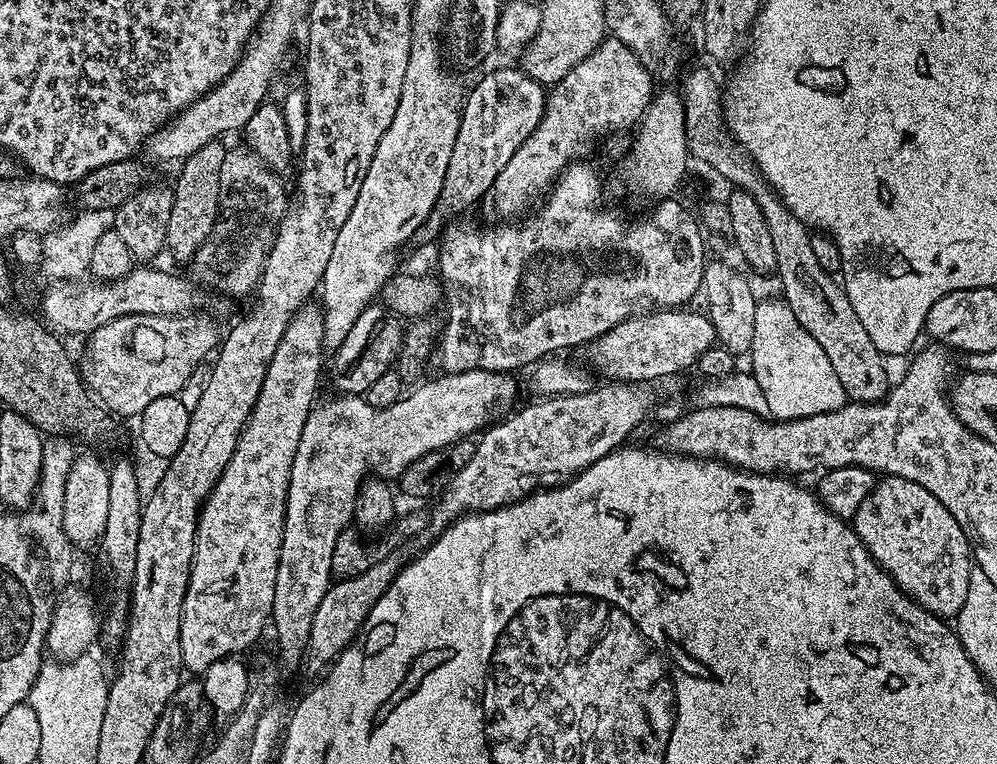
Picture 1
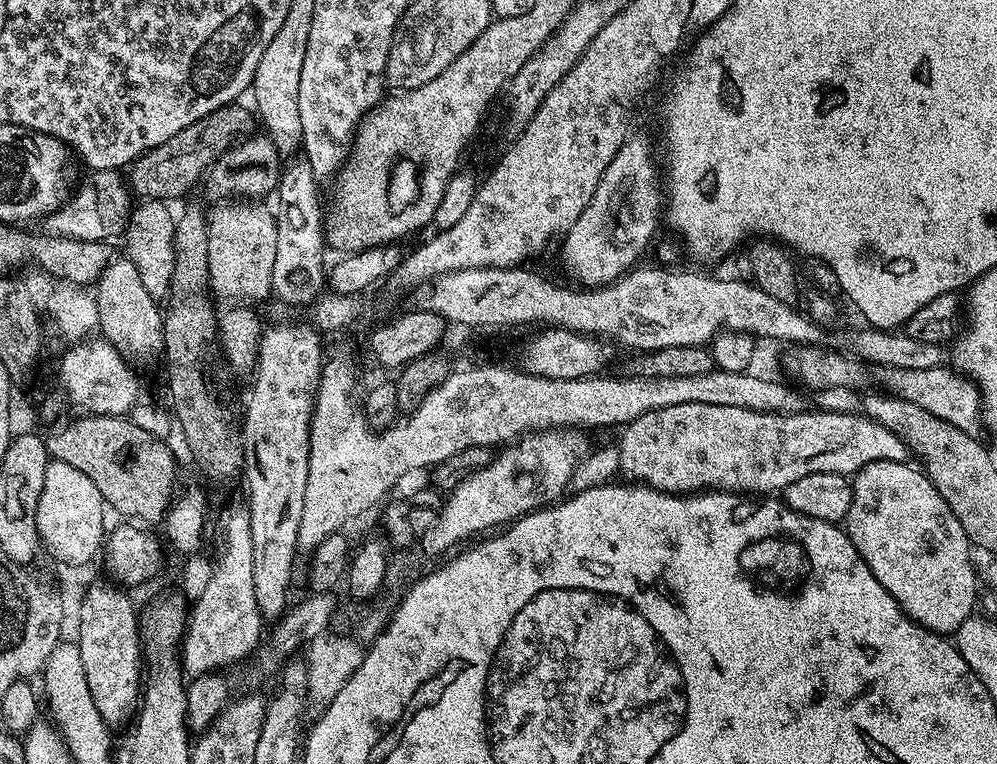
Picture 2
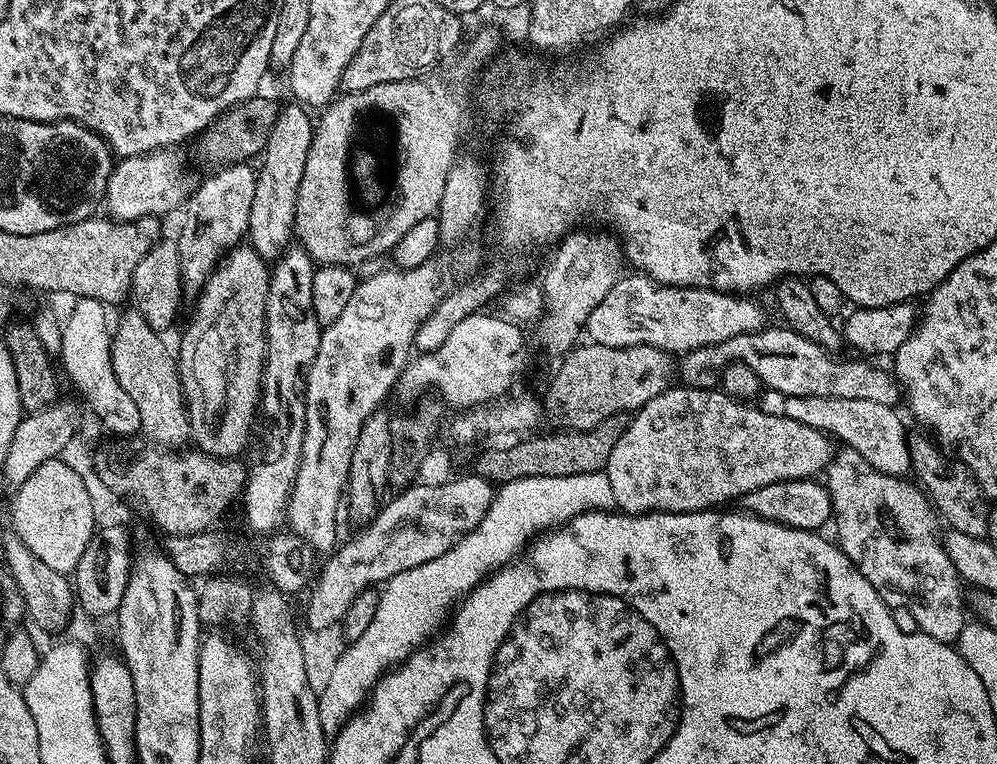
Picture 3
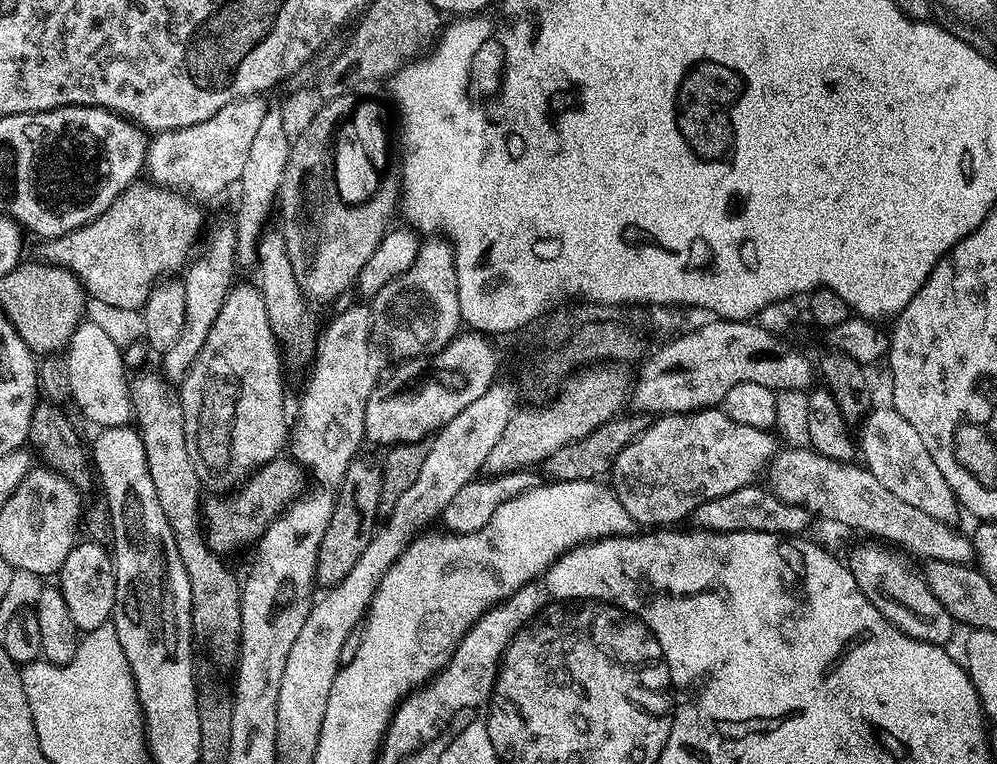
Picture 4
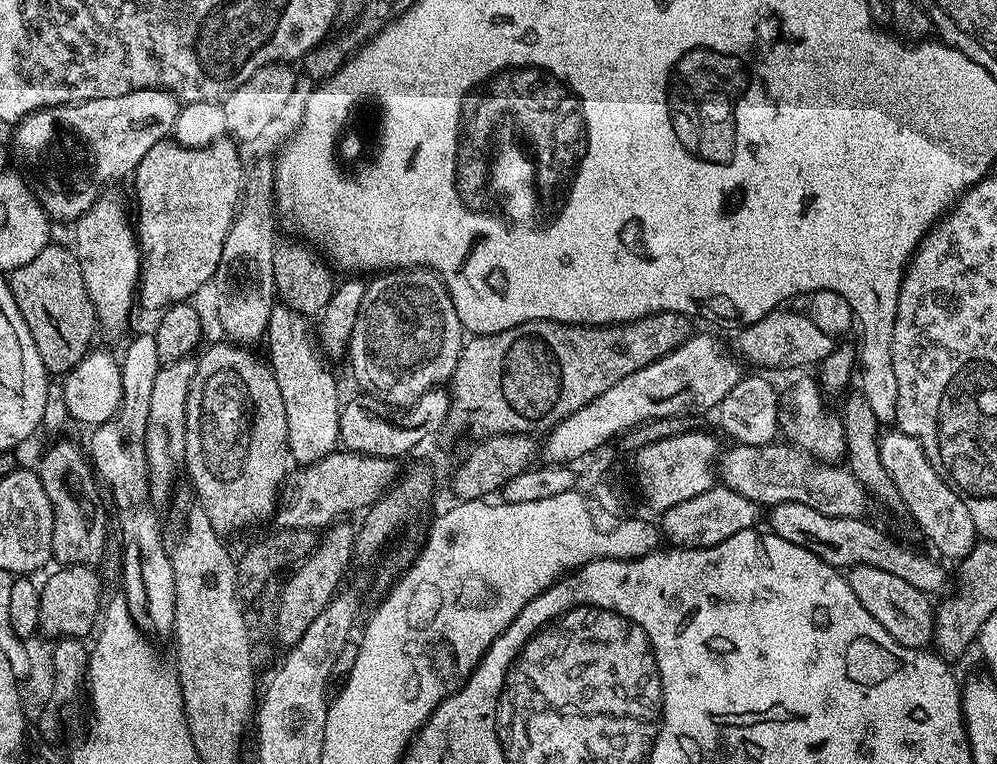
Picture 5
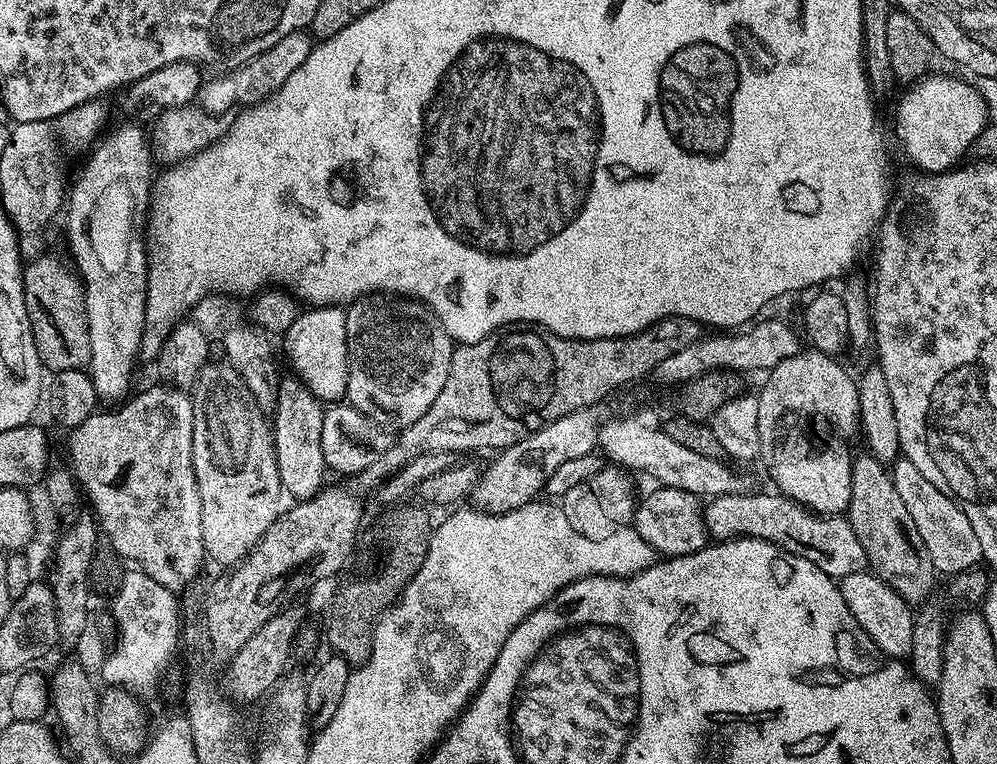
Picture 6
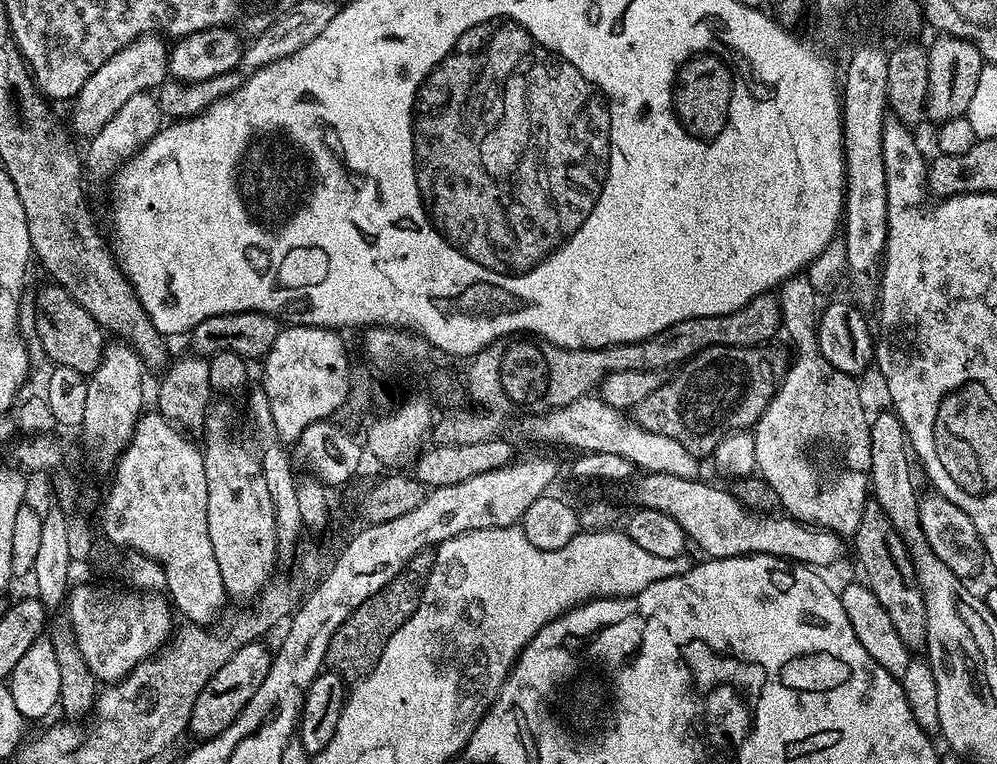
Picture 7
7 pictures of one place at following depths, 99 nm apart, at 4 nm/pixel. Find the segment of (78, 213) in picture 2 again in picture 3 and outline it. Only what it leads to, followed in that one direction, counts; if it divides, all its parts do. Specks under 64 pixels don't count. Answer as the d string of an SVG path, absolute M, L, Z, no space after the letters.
M157 150L154 152L145 152L143 156L125 156L113 167L108 185L102 197L103 207L108 207L107 215L113 220L137 220L143 216L163 217L163 212L168 212L172 207L183 205L187 201L190 192L184 183L188 176L184 173L184 168L180 165L180 156L178 151Z

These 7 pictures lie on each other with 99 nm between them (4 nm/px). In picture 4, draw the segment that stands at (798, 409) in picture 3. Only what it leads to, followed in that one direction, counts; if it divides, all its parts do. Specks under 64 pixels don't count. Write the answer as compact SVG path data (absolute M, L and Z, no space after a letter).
M888 404L873 407L860 422L859 428L858 452L859 455L861 452L864 458L863 465L886 490L897 495L902 502L925 511L932 518L948 523L955 521L954 518L960 514L959 500L950 490L946 478L942 477L934 458L930 457L926 444L918 435L918 430L914 429L896 408Z

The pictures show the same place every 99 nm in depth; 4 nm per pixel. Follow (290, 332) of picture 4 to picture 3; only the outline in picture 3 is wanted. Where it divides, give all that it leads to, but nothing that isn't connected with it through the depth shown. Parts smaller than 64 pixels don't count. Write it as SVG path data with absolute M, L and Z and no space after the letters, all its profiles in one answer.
M299 102L285 103L281 107L270 130L269 140L262 153L261 164L258 164L256 185L254 186L254 202L250 202L250 222L247 239L250 247L266 262L280 259L280 253L288 249L294 240L296 226L296 199L298 186L302 180L302 170L306 166L306 154L310 152L313 117L309 109Z

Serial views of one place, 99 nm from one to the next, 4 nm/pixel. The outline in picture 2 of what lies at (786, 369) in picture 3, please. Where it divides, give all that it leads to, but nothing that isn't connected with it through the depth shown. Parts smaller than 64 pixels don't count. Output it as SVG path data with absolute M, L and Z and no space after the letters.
M796 346L791 350L793 352L785 358L784 364L788 367L790 375L797 376L810 388L864 390L870 385L873 389L886 392L890 396L897 396L906 402L914 402L914 406L922 406L922 410L930 410L934 418L942 418L942 422L950 422L950 426L958 426L958 430L973 434L981 431L980 388L975 382L951 367L943 366L926 370L900 369L894 365L861 363L859 359L853 359L840 352L828 351L826 348Z

